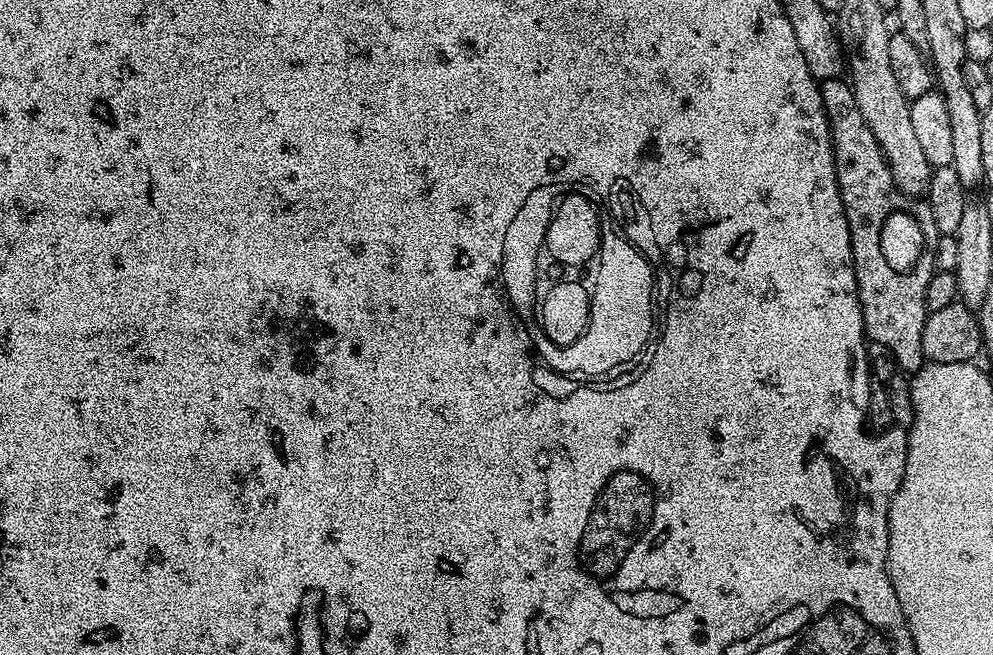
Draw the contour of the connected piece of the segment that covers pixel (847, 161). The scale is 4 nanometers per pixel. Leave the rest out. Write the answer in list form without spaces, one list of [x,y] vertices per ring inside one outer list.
[[[840,78],[825,79],[820,93],[830,117],[836,177],[842,206],[846,210],[846,222],[850,226],[852,265],[856,271],[858,298],[864,315],[867,339],[873,344],[886,346],[886,350],[892,352],[897,365],[905,373],[914,374],[926,363],[920,347],[929,310],[927,294],[920,292],[922,280],[932,280],[932,274],[925,270],[916,276],[896,276],[896,272],[888,272],[884,257],[877,256],[877,252],[872,250],[872,235],[880,229],[880,223],[888,221],[888,215],[894,207],[892,199],[897,199],[896,183],[886,158],[880,153],[880,143],[874,138],[870,126],[866,126],[862,110],[858,110],[851,83]]]

